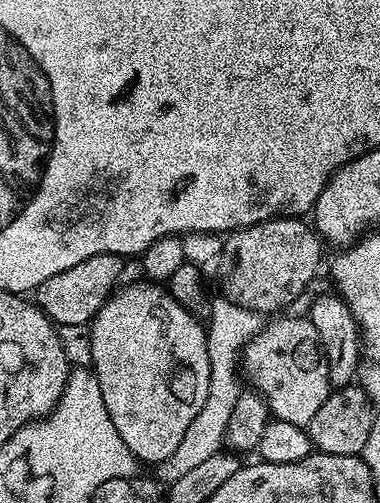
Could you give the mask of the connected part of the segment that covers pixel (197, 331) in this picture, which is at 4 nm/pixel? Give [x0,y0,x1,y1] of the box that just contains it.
[89,282,210,466]

